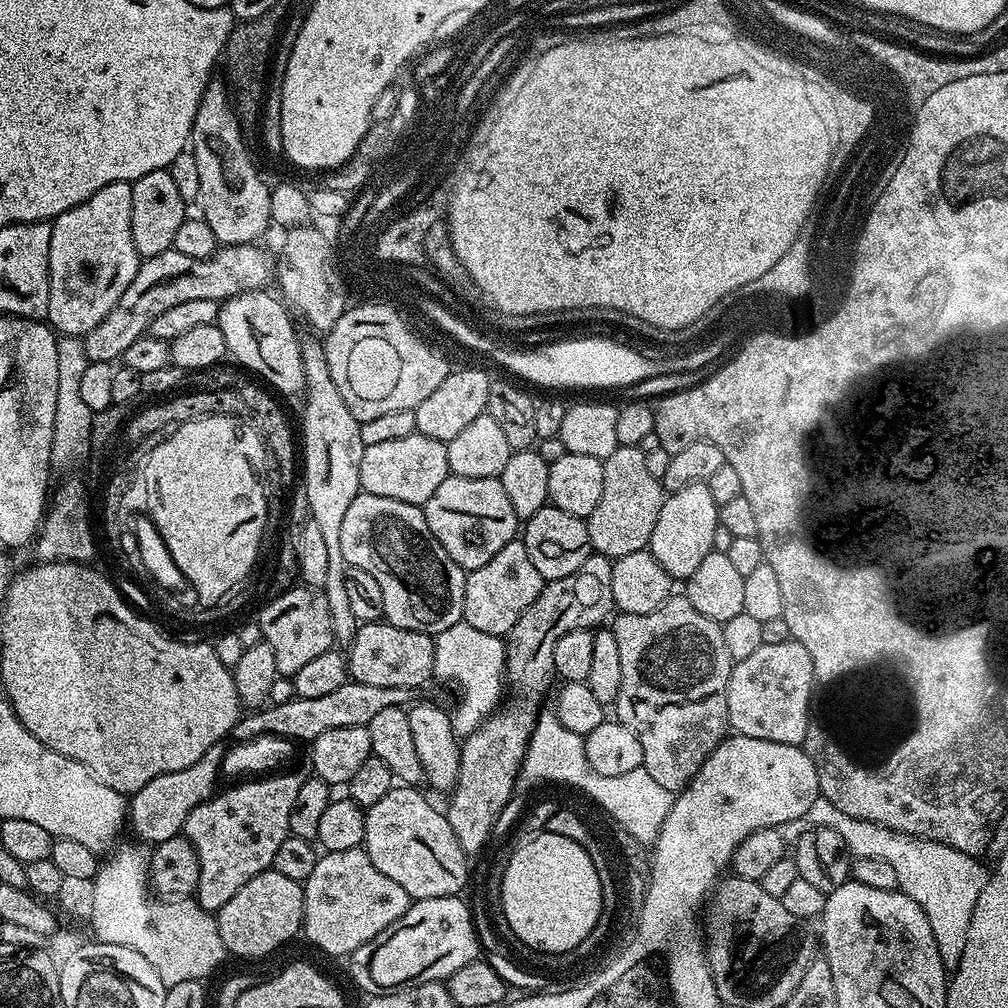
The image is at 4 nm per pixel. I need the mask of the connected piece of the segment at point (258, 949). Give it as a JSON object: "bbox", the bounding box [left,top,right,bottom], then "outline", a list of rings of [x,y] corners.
{"bbox":[214,870,304,956],"outline":[[[271,870],[258,874],[226,902],[214,916],[225,949],[236,956],[268,956],[301,931],[304,923],[304,886]]]}

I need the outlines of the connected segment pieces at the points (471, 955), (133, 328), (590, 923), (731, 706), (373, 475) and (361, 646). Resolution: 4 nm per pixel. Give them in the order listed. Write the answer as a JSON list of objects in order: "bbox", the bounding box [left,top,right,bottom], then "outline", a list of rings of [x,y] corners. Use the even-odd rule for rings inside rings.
[{"bbox":[352,896,480,994],"outline":[[[443,896],[412,900],[402,918],[352,952],[352,980],[367,994],[395,992],[414,984],[447,981],[480,955],[472,912],[464,898]]]},{"bbox":[82,243,274,364],"outline":[[[255,243],[225,244],[213,256],[208,256],[205,260],[186,258],[186,254],[178,254],[171,250],[141,259],[138,274],[134,274],[134,282],[126,286],[126,294],[122,294],[114,310],[110,310],[110,314],[106,314],[106,318],[102,318],[102,322],[98,322],[98,326],[94,326],[94,330],[90,330],[82,338],[86,358],[89,362],[106,362],[107,364],[119,361],[124,355],[126,346],[130,346],[130,342],[134,342],[139,336],[145,335],[151,329],[154,318],[158,318],[158,314],[166,314],[166,310],[171,310],[182,302],[190,302],[197,298],[210,298],[223,302],[243,292],[267,289],[268,279],[271,281],[274,276],[274,264],[268,261],[268,256],[262,249],[256,247],[260,246]]]},{"bbox":[501,831,603,953],"outline":[[[541,831],[527,837],[528,841],[508,858],[501,884],[501,911],[510,930],[534,951],[559,953],[572,951],[586,938],[599,920],[603,910],[603,883],[601,869],[594,866],[590,854],[562,834]]]},{"bbox":[726,640,814,745],"outline":[[[797,640],[763,644],[750,658],[735,661],[726,690],[728,727],[737,736],[803,745],[814,699],[814,662]]]},{"bbox":[360,434,448,505],"outline":[[[413,434],[406,438],[394,438],[394,442],[382,442],[379,446],[370,446],[364,449],[362,454],[362,466],[360,467],[360,487],[370,494],[378,494],[386,498],[394,498],[398,502],[410,502],[423,505],[442,486],[442,482],[448,475],[448,459],[446,458],[447,443],[434,438],[426,438],[419,434]]]},{"bbox":[346,622,435,690],"outline":[[[387,622],[374,624],[360,624],[353,634],[346,648],[346,659],[348,662],[348,675],[359,684],[370,686],[400,687],[417,690],[434,676],[434,646],[435,639],[418,630],[402,630],[398,626]]]}]

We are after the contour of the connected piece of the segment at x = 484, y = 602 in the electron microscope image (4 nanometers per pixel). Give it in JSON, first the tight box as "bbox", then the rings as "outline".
{"bbox":[463,538,546,638],"outline":[[[520,538],[502,546],[486,566],[478,566],[478,570],[467,573],[467,578],[463,623],[474,626],[474,630],[482,630],[482,634],[501,638],[507,637],[514,622],[526,614],[530,602],[538,598],[546,583],[534,562],[530,562],[530,554],[526,554],[526,546]]]}

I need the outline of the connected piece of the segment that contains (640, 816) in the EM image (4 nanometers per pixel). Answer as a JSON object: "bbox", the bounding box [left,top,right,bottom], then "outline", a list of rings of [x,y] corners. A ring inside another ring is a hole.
{"bbox":[522,714,674,846],"outline":[[[544,714],[537,719],[536,729],[528,743],[528,753],[524,756],[522,772],[532,780],[553,780],[556,784],[581,788],[604,811],[601,813],[605,817],[619,822],[622,829],[632,834],[643,846],[655,845],[674,799],[673,792],[654,782],[643,767],[617,776],[603,776],[595,772],[586,758],[584,737],[574,734],[574,730],[566,730],[566,726],[562,726],[554,714]]]}

